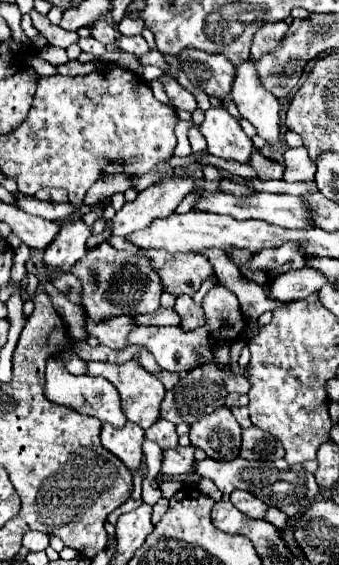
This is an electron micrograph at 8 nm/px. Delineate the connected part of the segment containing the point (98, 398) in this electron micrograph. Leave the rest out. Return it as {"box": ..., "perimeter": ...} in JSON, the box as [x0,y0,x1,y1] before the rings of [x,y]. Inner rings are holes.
{"box":[45,356,127,428],"perimeter":[[[51,356],[51,360],[47,360],[47,384],[45,384],[45,396],[51,400],[51,402],[57,402],[57,404],[67,404],[83,414],[89,414],[89,416],[95,416],[99,418],[101,422],[109,422],[113,424],[115,428],[123,428],[127,418],[123,414],[123,408],[121,408],[121,396],[117,392],[117,388],[107,382],[105,378],[101,376],[89,376],[89,374],[83,374],[83,376],[73,376],[67,372],[61,356]]]}

